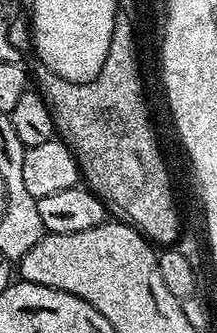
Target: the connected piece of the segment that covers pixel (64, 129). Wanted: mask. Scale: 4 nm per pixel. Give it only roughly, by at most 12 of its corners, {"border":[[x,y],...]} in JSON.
{"border":[[135,26],[95,80],[35,86],[86,185],[152,243],[183,227]]}

